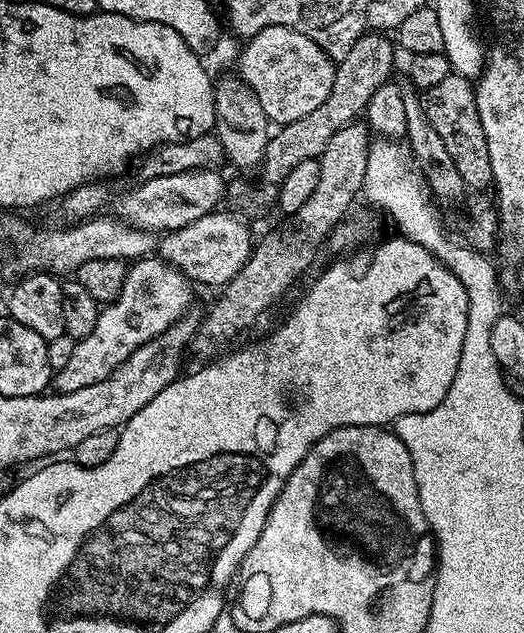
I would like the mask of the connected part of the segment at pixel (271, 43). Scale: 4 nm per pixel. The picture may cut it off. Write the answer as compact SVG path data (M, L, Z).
M265 27L244 45L247 46L239 57L237 73L253 91L257 103L261 103L268 122L279 127L288 125L325 103L333 87L336 62L309 35L289 27Z

